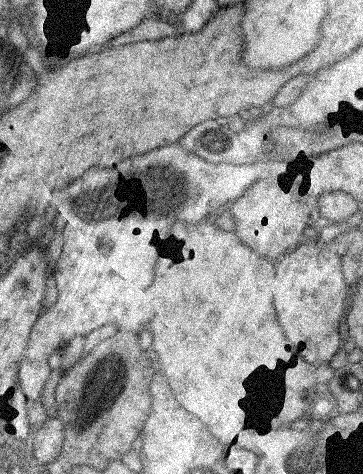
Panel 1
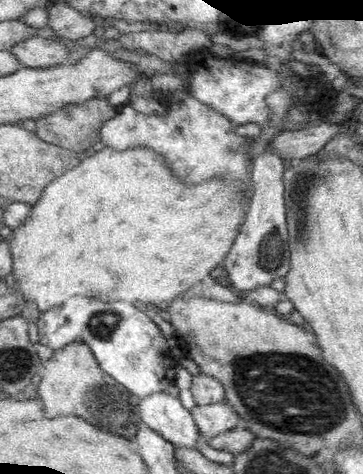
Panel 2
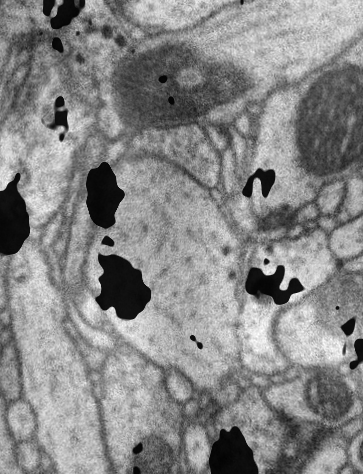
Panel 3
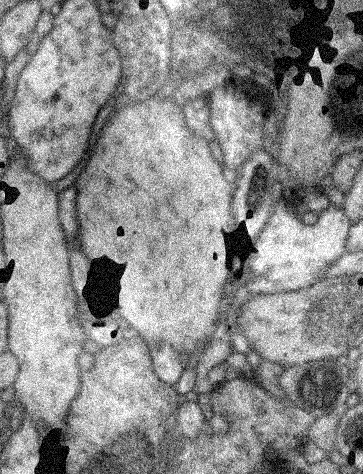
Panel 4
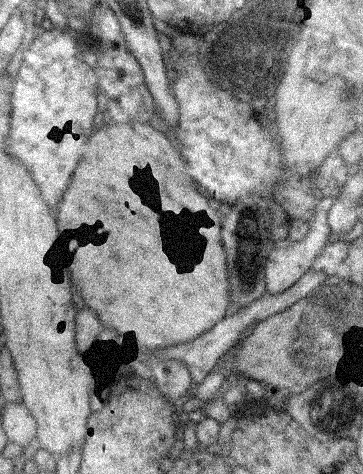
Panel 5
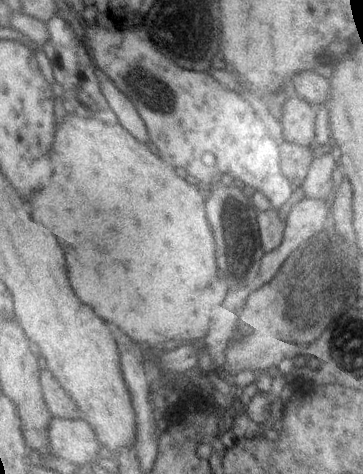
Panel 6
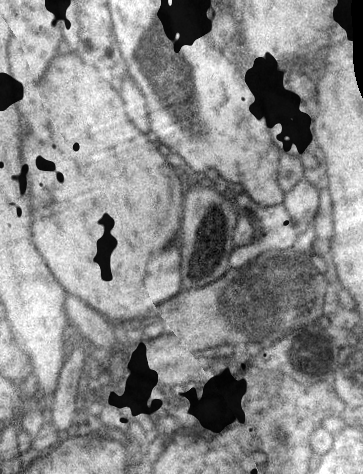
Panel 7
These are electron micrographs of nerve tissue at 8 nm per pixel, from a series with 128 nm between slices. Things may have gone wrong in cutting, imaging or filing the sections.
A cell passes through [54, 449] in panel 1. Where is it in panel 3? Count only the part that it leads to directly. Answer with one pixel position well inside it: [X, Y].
[9, 366]

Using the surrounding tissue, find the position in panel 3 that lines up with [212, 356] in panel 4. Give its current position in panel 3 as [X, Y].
[221, 370]

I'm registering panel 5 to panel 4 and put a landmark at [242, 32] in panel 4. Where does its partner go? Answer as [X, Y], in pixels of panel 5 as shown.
[221, 68]

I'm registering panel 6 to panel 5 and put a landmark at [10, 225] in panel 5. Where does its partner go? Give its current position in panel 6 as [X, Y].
[19, 268]

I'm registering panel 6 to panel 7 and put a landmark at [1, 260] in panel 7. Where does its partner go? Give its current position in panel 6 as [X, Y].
[33, 305]

